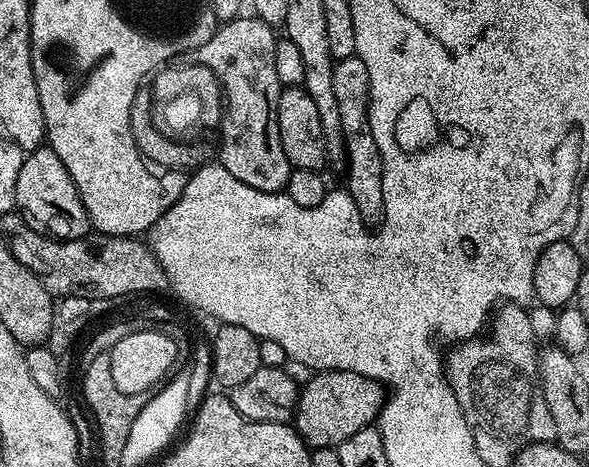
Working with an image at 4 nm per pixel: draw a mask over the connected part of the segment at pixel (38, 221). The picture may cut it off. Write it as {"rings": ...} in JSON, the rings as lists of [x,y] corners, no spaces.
{"rings":[[[47,145],[25,154],[22,169],[18,169],[16,207],[51,238],[80,239],[89,234],[90,224],[82,197],[78,197],[78,189],[74,181],[70,181],[70,173],[66,173],[66,165],[62,165],[58,153],[54,153]]]}

